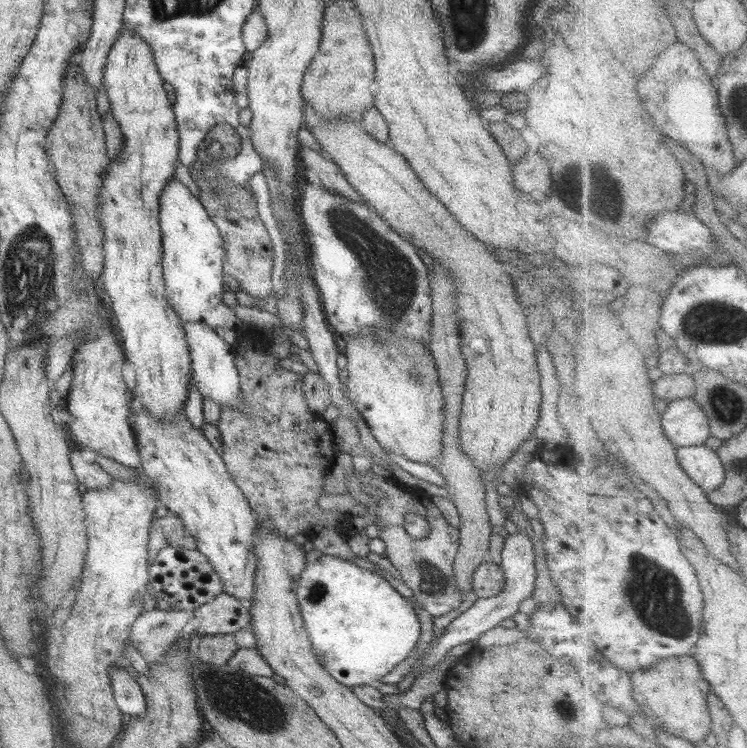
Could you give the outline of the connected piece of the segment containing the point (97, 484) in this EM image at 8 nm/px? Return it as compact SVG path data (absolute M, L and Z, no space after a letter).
M71 450L69 459L77 481L84 484L88 490L108 488L113 477L99 464L88 462L82 450Z

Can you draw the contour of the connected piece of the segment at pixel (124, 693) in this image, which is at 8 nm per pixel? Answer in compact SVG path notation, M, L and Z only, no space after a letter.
M112 667L109 670L114 699L127 718L142 718L146 713L146 697L130 669Z

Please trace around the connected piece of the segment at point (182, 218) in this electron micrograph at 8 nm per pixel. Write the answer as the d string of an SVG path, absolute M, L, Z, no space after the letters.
M178 177L167 180L159 198L159 224L162 234L162 264L165 296L169 305L179 314L182 321L207 324L207 327L234 329L242 321L234 314L232 307L222 302L224 294L223 263L225 259L224 242L216 224L212 222L200 199Z

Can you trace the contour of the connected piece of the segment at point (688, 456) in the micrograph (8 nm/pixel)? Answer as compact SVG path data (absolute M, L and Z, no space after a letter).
M702 446L682 447L679 459L686 472L710 493L726 482L728 473L725 461L717 450Z

